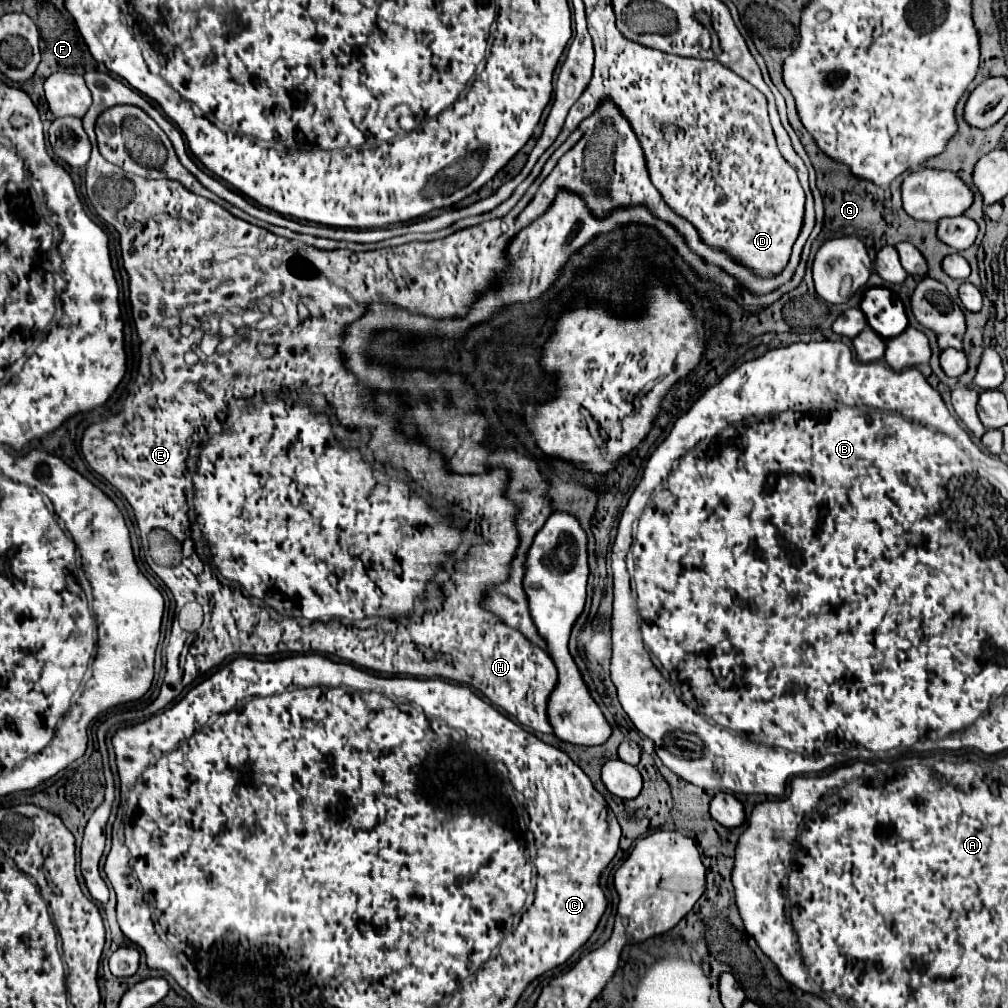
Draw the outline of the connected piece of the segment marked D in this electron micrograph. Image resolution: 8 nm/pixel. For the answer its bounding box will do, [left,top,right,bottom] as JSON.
[590,9,804,279]

